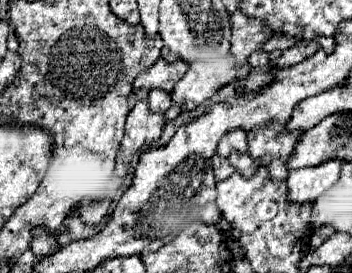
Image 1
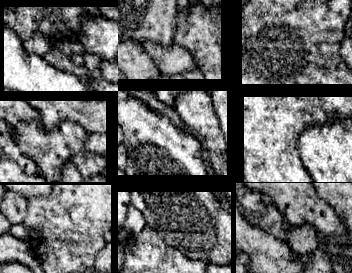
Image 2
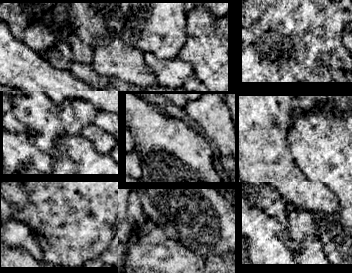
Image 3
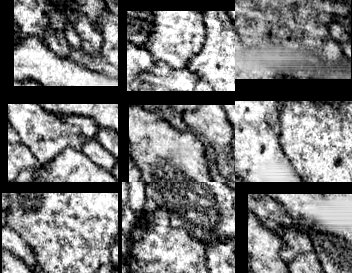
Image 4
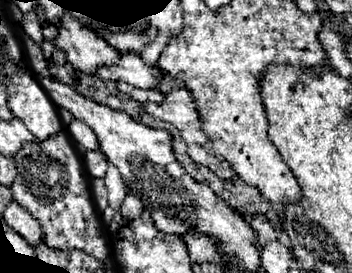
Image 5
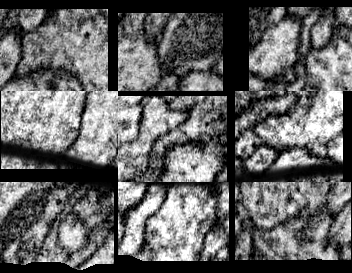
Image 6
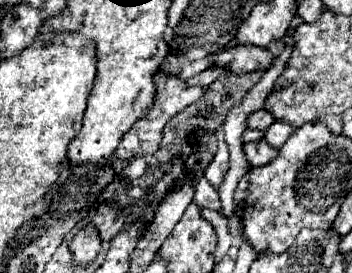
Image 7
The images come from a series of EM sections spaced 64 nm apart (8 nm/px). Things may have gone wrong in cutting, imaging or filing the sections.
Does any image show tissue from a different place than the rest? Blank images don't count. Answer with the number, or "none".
none

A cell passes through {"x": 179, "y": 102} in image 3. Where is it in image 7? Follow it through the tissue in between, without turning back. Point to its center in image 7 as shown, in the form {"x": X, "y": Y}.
{"x": 210, "y": 75}

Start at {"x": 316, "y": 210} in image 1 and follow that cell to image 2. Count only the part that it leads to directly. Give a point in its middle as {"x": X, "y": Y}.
{"x": 14, "y": 207}

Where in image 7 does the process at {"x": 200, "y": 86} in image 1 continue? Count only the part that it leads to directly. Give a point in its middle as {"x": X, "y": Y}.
{"x": 269, "y": 22}

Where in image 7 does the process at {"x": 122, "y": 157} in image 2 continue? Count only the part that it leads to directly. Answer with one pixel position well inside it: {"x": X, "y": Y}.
{"x": 257, "y": 154}

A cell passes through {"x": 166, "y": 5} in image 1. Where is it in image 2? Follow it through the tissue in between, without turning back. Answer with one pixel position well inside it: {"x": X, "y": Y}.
{"x": 146, "y": 9}

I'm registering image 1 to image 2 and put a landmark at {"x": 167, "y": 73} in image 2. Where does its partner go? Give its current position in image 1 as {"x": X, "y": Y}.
{"x": 170, "y": 85}

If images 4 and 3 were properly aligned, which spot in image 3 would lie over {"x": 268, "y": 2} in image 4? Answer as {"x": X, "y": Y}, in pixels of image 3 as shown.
{"x": 277, "y": 6}

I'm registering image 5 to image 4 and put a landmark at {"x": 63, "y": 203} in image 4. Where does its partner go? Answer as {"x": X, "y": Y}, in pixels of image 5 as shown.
{"x": 77, "y": 187}

